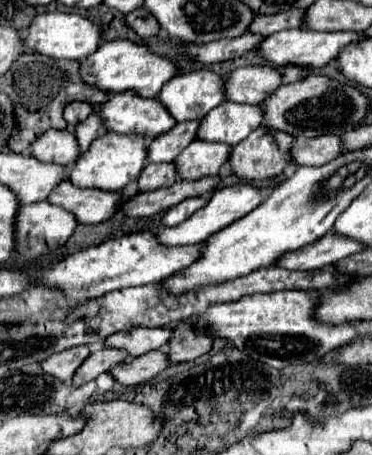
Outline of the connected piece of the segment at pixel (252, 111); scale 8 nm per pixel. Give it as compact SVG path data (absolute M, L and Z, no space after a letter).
M224 101L200 121L198 139L230 143L230 147L234 147L236 143L246 139L254 129L258 129L262 125L262 119L262 105Z

